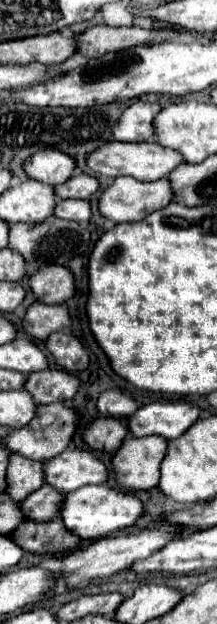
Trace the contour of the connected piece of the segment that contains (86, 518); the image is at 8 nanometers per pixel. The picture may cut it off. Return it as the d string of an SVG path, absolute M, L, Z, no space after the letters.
M107 484L101 486L83 486L75 492L65 494L57 518L65 524L69 532L73 532L79 538L101 538L115 530L121 530L125 526L133 526L143 512L143 506L139 498L133 494L127 494L123 490L111 488Z

